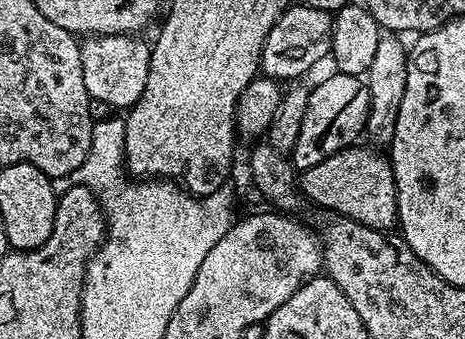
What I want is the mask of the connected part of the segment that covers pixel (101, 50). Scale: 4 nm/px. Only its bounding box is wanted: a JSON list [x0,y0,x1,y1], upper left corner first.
[80,33,152,111]

